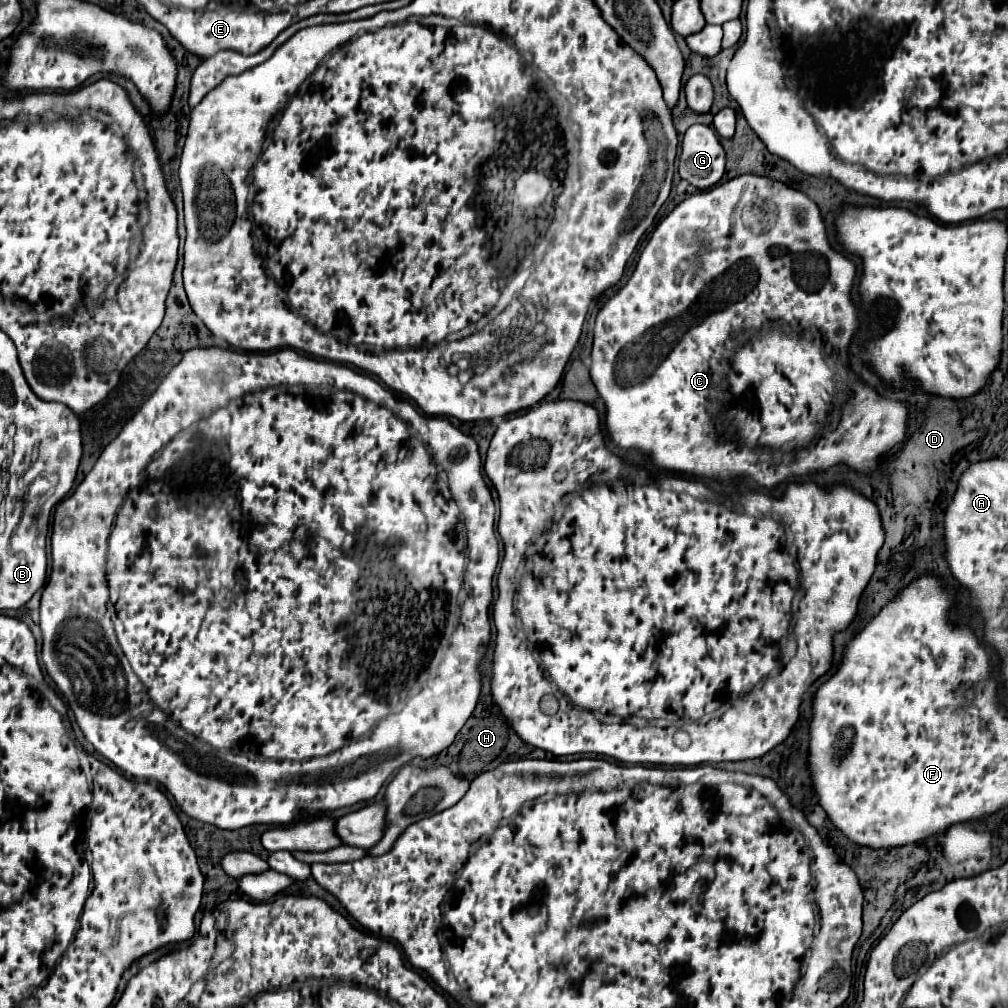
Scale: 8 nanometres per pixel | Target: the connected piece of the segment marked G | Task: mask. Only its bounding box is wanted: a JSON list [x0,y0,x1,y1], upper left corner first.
[679,124,725,190]

